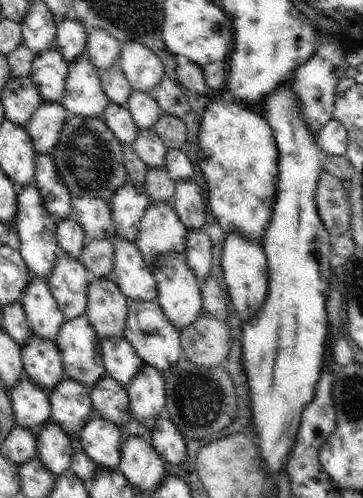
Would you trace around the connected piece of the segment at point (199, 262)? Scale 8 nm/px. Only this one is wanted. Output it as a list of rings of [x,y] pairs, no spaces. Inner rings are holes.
[[[202,228],[187,230],[186,248],[184,248],[186,262],[194,270],[194,276],[198,278],[200,286],[212,268],[211,249],[212,242]]]

